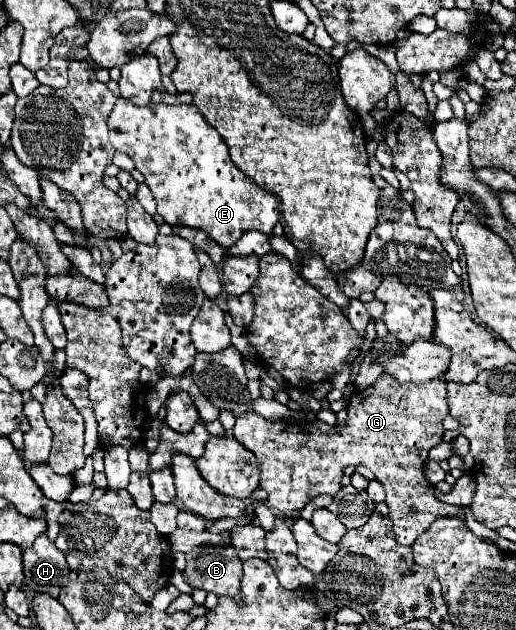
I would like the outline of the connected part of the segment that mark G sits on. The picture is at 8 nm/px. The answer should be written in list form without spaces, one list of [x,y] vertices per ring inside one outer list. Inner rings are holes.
[[[382,374],[372,386],[350,396],[344,428],[332,428],[324,422],[272,422],[256,412],[246,412],[236,420],[232,434],[258,458],[262,474],[260,488],[268,492],[268,504],[284,514],[302,510],[318,494],[334,496],[340,490],[342,470],[346,466],[364,464],[386,490],[396,542],[412,546],[438,518],[456,516],[466,522],[462,514],[464,506],[438,500],[434,494],[436,488],[426,480],[422,468],[428,450],[442,442],[442,420],[448,412],[448,390],[444,380],[434,378],[424,384],[400,384],[388,374]]]

